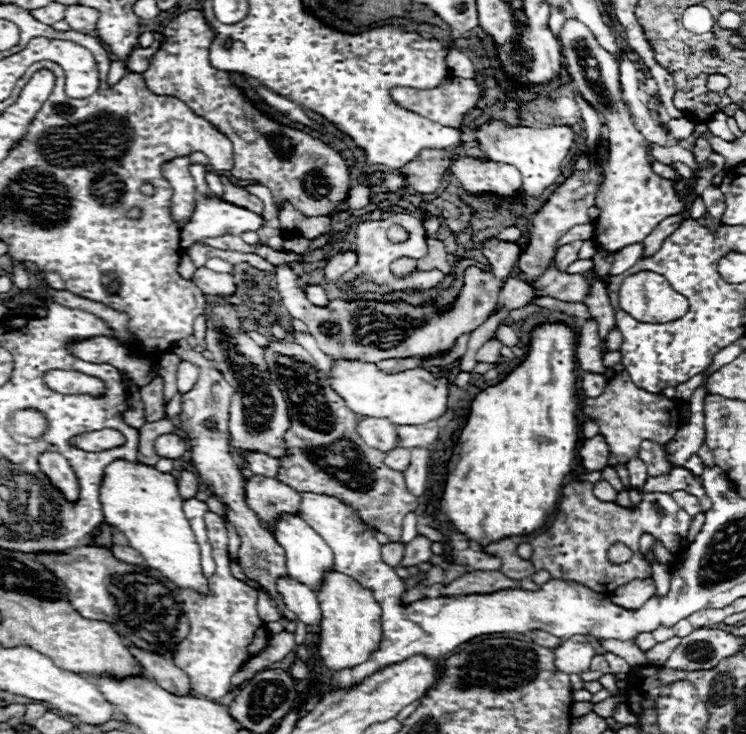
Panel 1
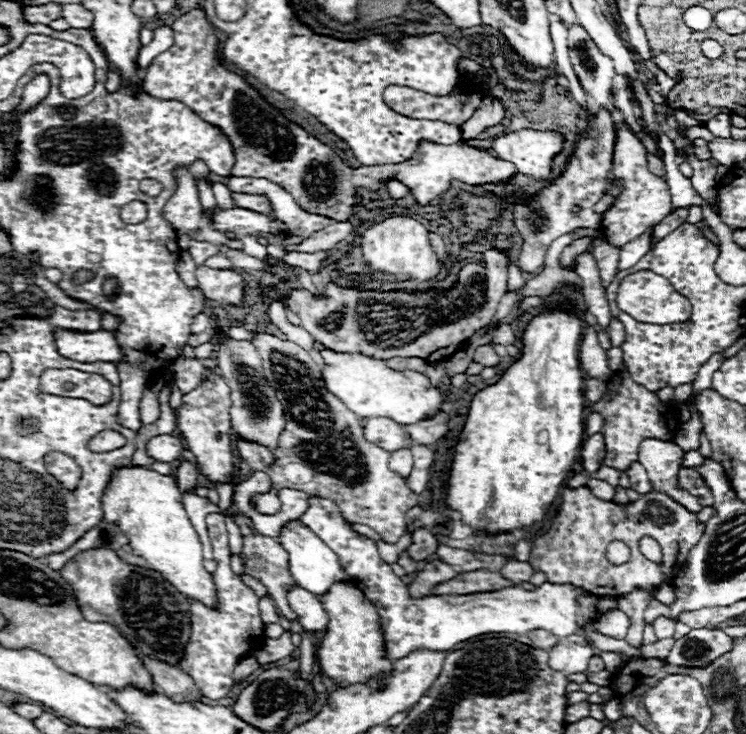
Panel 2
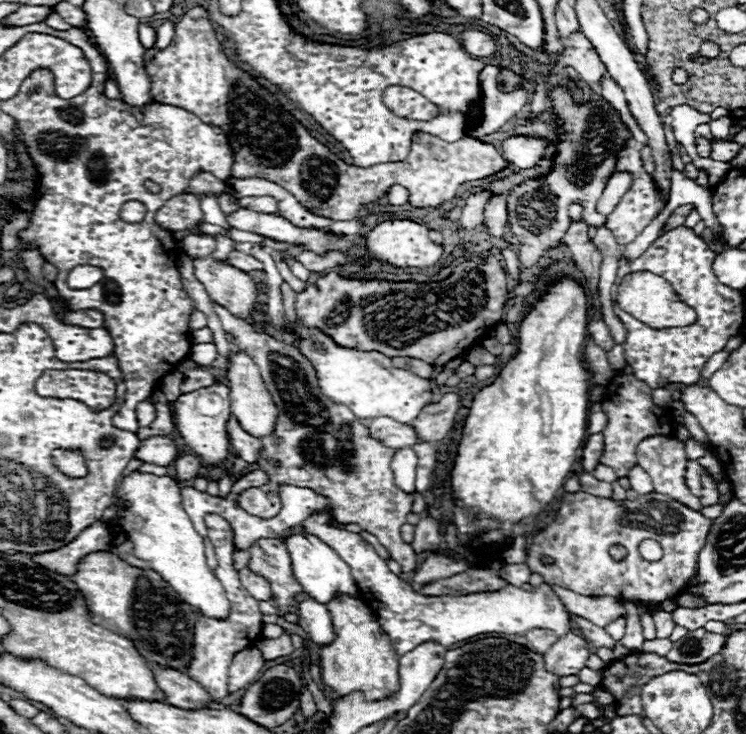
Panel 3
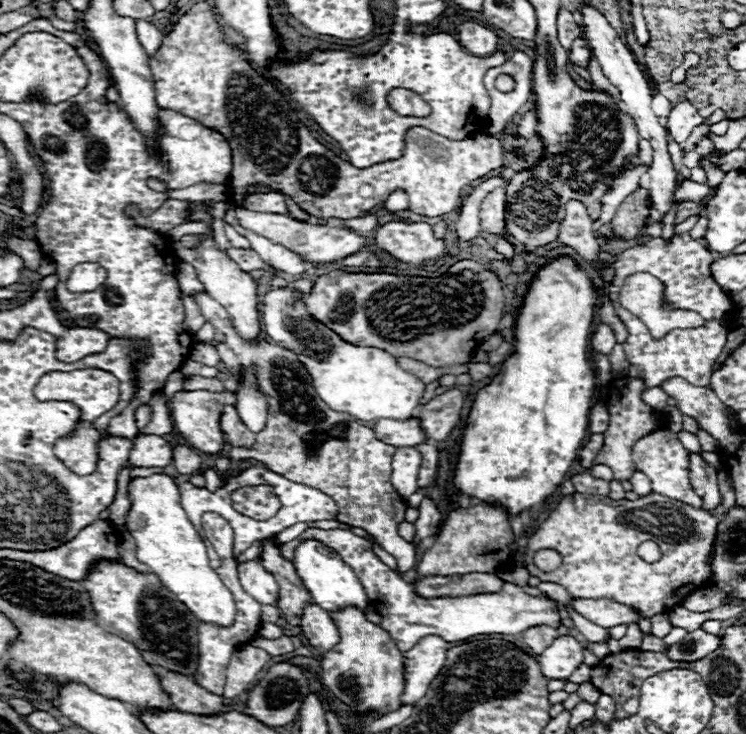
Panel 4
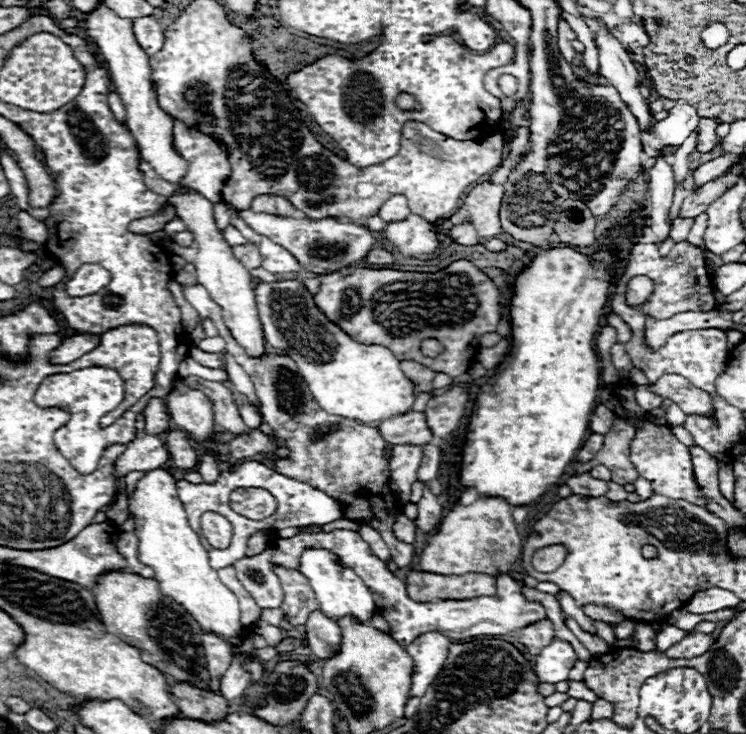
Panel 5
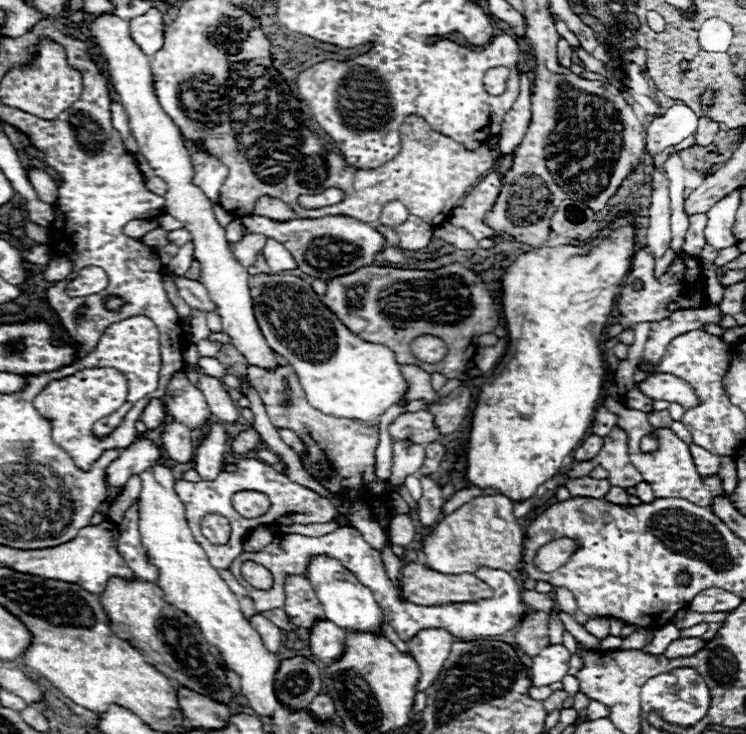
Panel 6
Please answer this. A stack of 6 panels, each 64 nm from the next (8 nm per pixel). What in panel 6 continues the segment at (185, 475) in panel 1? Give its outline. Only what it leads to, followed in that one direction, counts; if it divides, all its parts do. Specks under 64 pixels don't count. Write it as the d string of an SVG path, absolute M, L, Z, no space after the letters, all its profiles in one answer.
M168 422L162 428L162 450L168 458L174 462L190 462L194 458L194 446L192 446L192 430L184 424Z

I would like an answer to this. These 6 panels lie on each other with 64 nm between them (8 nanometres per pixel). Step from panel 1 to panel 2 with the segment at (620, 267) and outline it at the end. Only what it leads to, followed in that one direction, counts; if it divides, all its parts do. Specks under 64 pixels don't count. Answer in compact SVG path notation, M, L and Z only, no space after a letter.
M648 230L648 232L642 234L638 240L632 240L632 242L628 242L628 244L624 244L624 246L620 248L618 270L632 268L632 266L650 250L650 234L652 234L652 230Z

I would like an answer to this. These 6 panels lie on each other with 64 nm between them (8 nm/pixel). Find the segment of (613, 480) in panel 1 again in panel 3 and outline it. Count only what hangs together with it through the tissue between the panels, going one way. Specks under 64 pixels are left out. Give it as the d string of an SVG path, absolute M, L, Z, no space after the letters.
M598 464L598 466L596 466L596 470L592 472L592 476L594 476L594 478L598 478L598 480L604 480L604 482L610 482L610 484L618 480L618 476L616 476L608 466L602 466L602 464Z

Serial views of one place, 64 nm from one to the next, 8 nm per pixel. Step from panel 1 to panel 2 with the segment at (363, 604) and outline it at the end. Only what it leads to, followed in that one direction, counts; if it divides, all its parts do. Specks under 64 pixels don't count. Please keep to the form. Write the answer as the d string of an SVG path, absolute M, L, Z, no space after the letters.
M334 582L332 588L320 596L328 612L328 628L318 648L318 662L324 674L340 686L366 682L380 672L390 672L392 662L384 656L384 634L376 606L364 596L360 588L350 582Z

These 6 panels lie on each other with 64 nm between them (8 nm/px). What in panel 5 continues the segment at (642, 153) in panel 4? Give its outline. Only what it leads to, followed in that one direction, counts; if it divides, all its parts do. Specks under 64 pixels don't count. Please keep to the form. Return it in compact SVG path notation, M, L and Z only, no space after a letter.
M678 102L672 110L668 110L668 118L654 124L654 132L642 134L642 150L648 158L656 156L656 152L664 146L680 146L700 124L700 116L696 108L690 104Z

